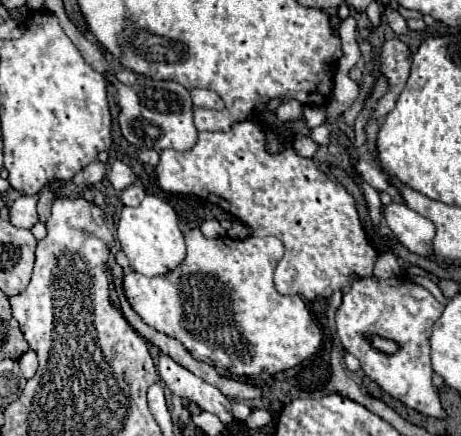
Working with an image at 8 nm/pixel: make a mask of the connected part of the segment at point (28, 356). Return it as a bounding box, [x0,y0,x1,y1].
[19,353,37,379]

